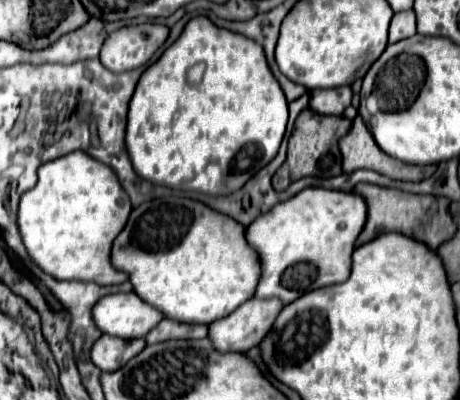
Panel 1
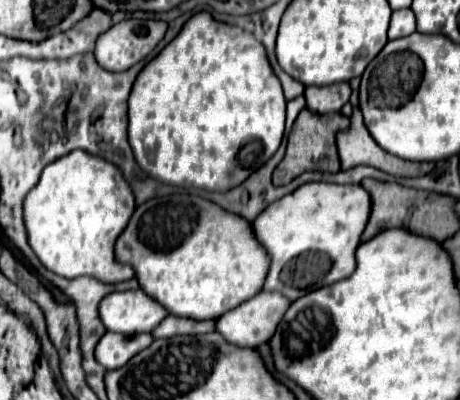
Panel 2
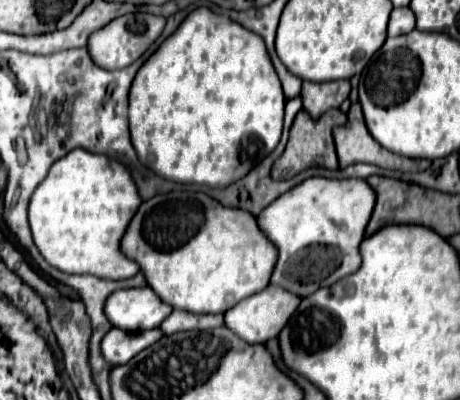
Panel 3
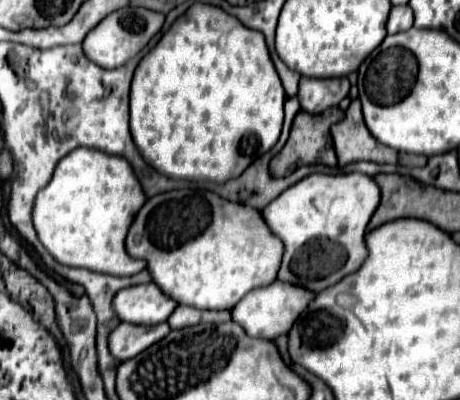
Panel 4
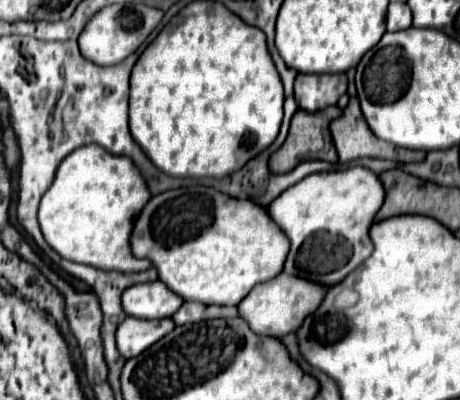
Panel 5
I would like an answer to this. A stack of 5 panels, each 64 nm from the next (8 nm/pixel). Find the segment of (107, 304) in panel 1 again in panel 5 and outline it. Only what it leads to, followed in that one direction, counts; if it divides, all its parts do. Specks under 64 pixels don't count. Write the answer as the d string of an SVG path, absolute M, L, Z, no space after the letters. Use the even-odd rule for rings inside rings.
M160 280L136 284L122 292L122 310L140 320L162 320L170 318L182 304L180 296L168 292Z

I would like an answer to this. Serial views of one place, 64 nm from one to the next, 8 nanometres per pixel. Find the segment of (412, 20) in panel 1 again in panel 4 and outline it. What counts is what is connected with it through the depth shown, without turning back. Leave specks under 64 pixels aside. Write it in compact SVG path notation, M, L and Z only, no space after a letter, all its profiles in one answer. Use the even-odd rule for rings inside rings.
M392 6L388 16L388 34L398 34L410 30L414 24L414 14L410 6Z

